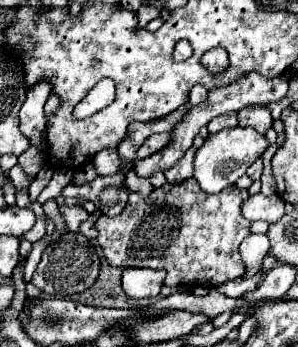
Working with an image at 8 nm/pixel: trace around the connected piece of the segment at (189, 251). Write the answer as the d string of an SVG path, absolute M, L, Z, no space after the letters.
M195 179L175 185L165 183L163 187L155 187L147 197L129 191L129 201L117 217L99 215L95 221L95 229L99 231L97 241L107 261L115 267L165 269L165 285L171 289L179 285L213 289L246 273L239 245L251 231L251 221L241 213L247 197L249 191L235 185L217 195L203 193Z

